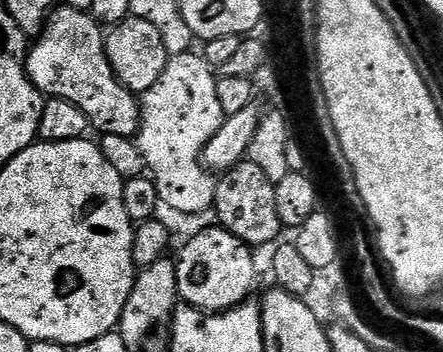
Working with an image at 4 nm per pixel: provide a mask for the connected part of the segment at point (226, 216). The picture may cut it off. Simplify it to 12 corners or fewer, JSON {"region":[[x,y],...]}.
{"region":[[247,160],[219,175],[215,221],[253,248],[282,233],[276,183]]}

